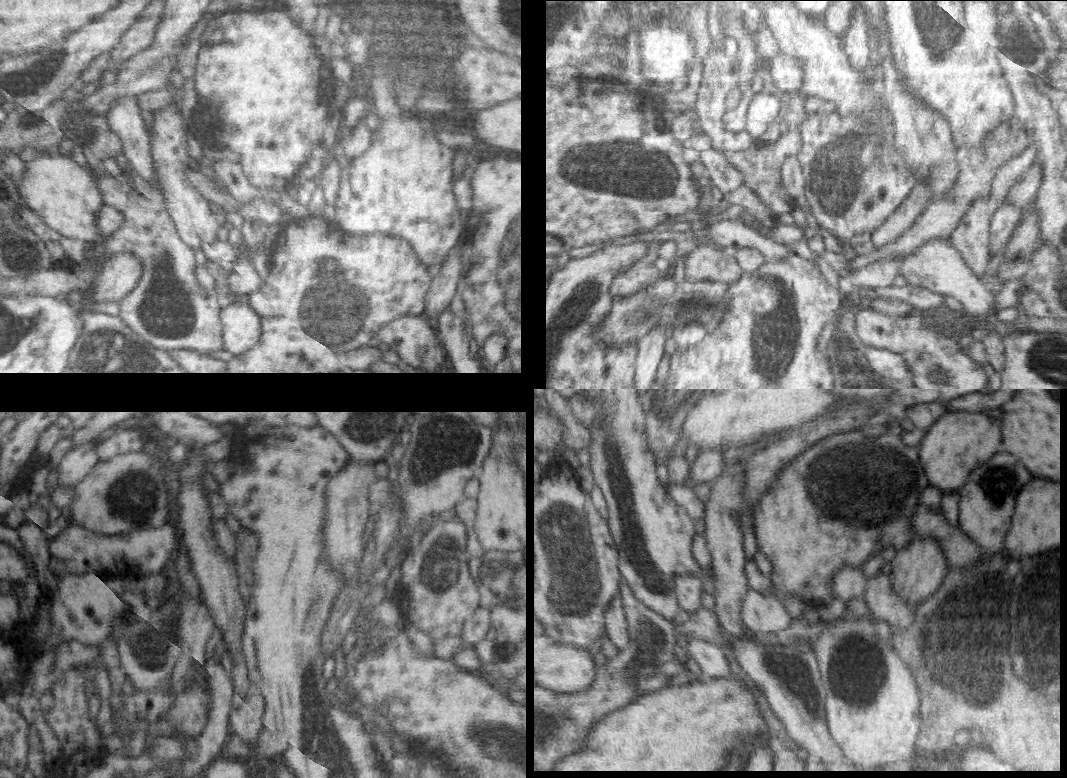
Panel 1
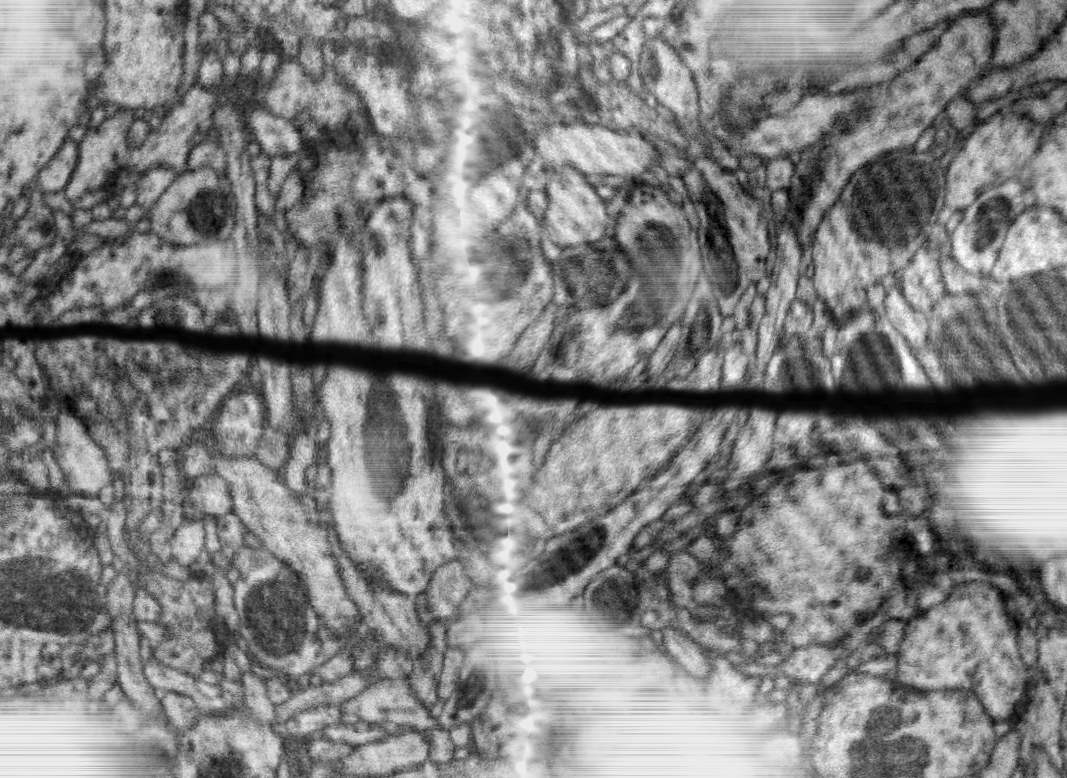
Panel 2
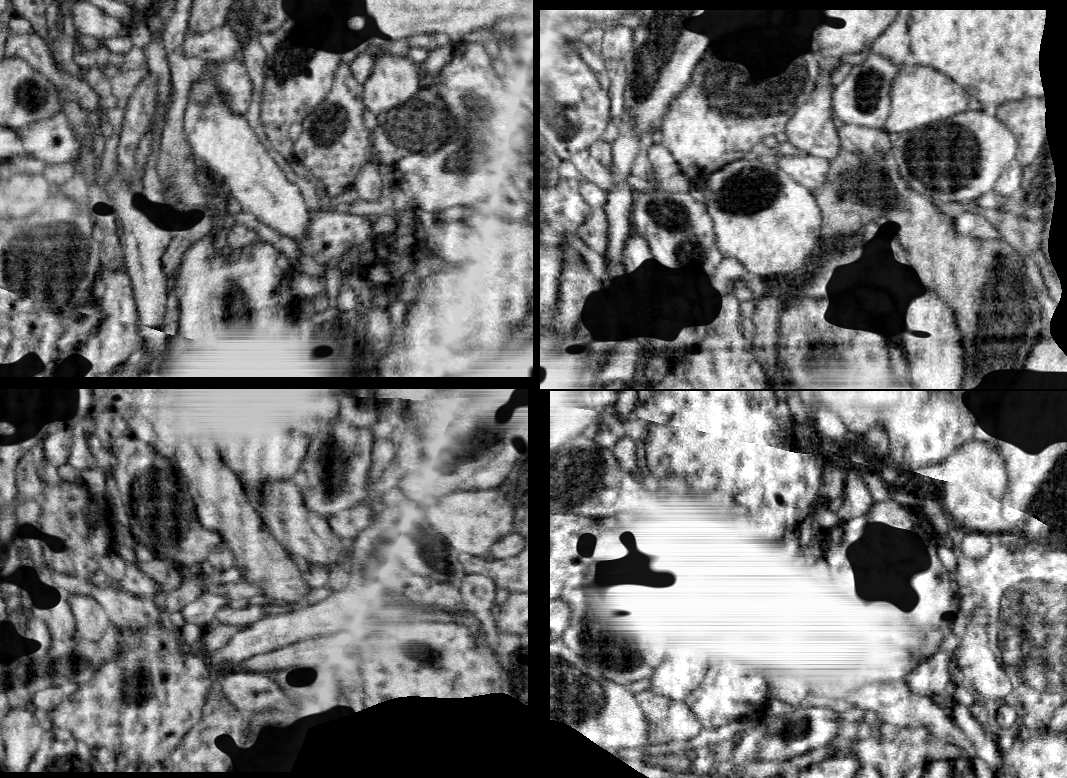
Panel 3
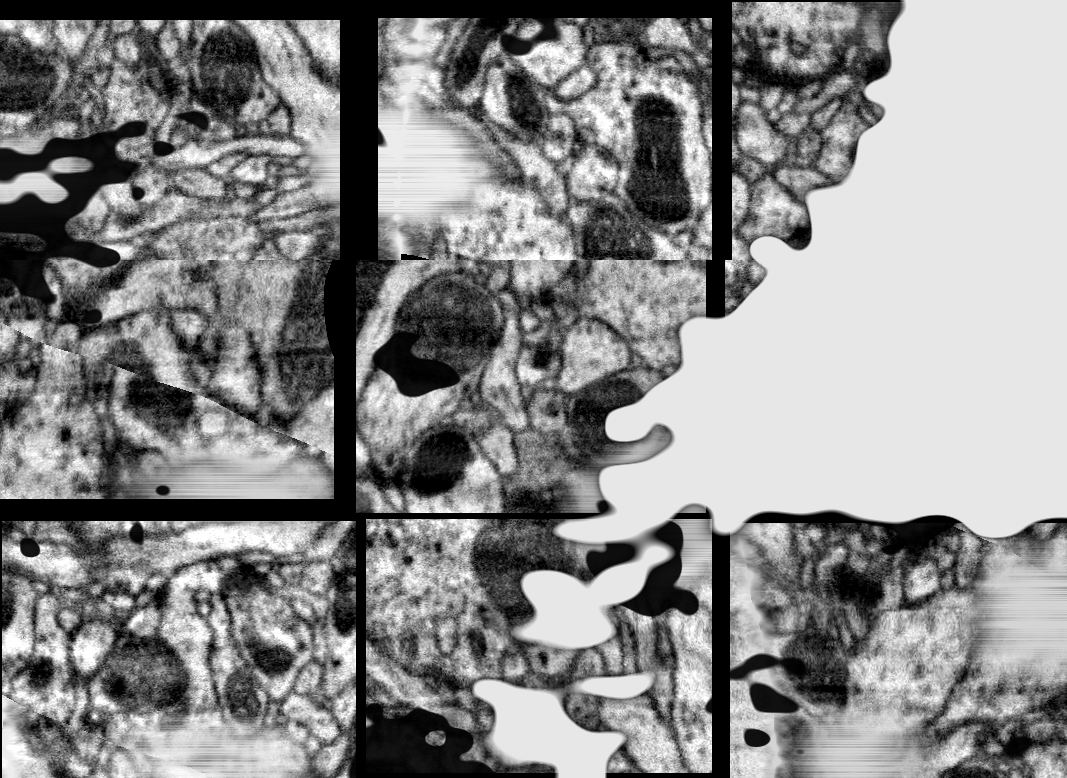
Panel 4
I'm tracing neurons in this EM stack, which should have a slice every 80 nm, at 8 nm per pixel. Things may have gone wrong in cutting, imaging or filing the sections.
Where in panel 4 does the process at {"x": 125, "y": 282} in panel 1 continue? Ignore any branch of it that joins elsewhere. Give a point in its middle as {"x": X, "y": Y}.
{"x": 593, "y": 176}

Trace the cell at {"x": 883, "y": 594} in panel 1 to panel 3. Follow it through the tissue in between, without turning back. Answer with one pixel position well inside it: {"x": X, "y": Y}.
{"x": 807, "y": 169}

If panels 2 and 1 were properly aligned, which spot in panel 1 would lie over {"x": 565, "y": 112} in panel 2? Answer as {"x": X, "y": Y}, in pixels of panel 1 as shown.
{"x": 510, "y": 416}

